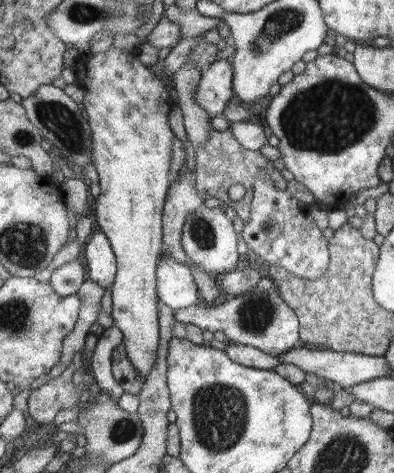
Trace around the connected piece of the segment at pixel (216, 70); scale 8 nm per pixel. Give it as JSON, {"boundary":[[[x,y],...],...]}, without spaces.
{"boundary":[[[228,58],[216,60],[204,68],[195,99],[211,118],[220,115],[227,107],[229,98],[234,94],[233,81],[234,67],[230,64]]]}

